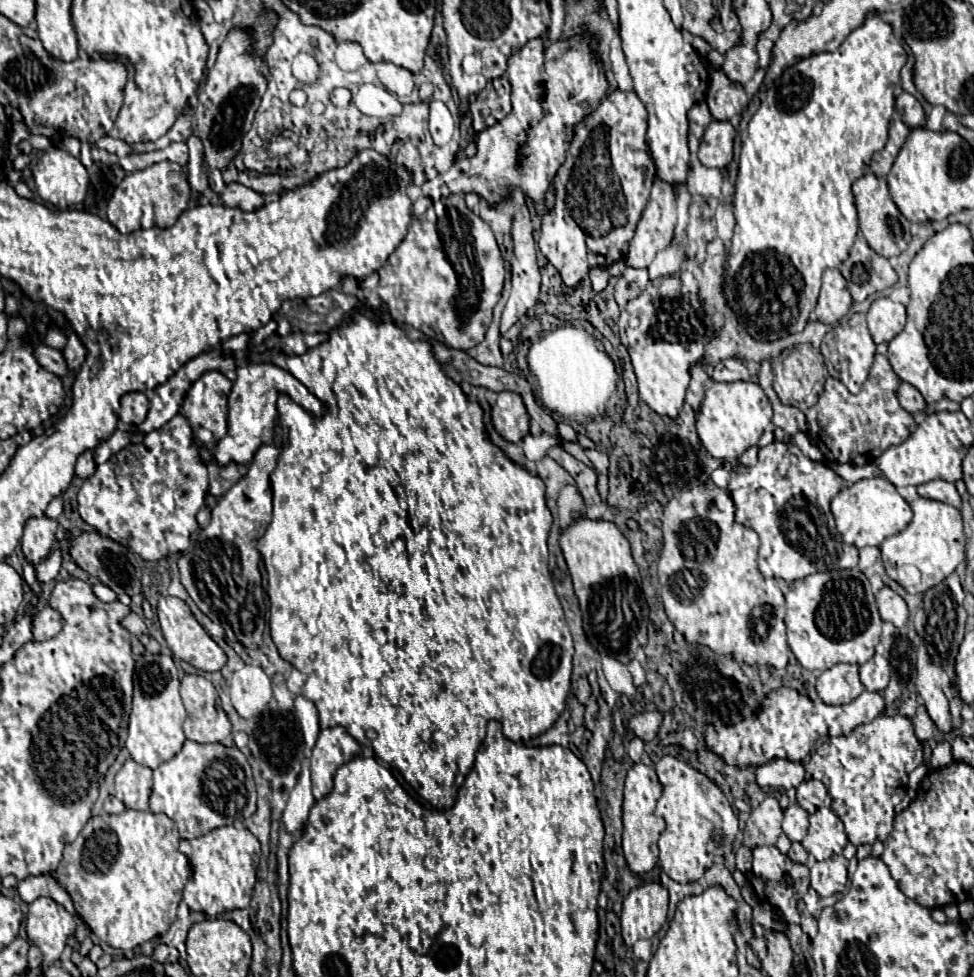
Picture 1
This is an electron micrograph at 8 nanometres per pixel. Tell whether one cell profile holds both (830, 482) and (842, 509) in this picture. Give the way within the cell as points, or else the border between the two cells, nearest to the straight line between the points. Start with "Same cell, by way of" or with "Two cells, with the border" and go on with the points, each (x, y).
Two cells, with the border (846, 484), (839, 494), (832, 499), (830, 507), (837, 530), (841, 533), (843, 540), (857, 548)

